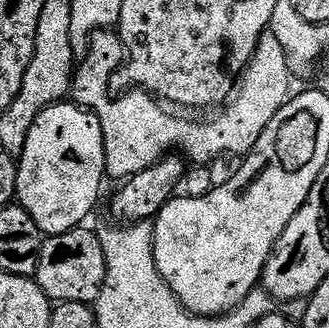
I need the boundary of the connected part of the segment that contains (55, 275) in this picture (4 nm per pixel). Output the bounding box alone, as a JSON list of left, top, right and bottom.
[36,225,106,305]

